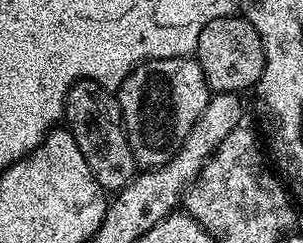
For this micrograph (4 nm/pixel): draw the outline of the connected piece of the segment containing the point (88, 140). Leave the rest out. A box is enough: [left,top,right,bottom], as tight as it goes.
[64,79,134,193]

